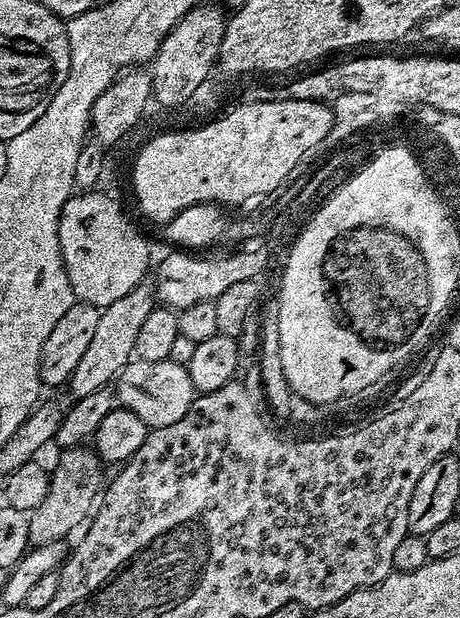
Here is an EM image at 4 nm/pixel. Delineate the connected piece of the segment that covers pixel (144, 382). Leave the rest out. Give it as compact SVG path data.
M131 360L123 367L121 373L116 378L117 405L134 412L147 428L176 424L176 420L180 420L184 416L184 412L188 412L188 408L194 402L195 397L196 391L186 368L184 366L177 366L175 362L169 360L164 362Z

